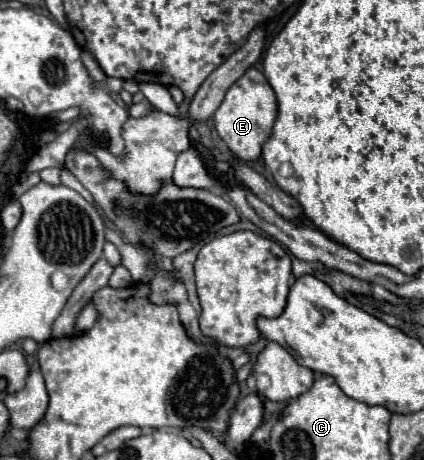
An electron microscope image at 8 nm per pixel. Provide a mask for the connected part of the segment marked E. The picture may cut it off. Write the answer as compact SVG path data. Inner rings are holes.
M249 68L225 94L223 104L215 110L213 120L217 134L227 144L227 148L241 160L257 160L261 156L263 144L269 140L273 124L277 118L277 98L257 68Z

